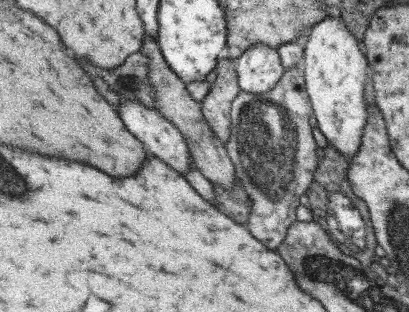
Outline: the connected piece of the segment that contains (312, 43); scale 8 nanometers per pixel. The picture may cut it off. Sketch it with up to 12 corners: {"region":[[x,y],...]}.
{"region":[[340,19],[308,32],[316,127],[347,161],[366,125],[366,61]]}

